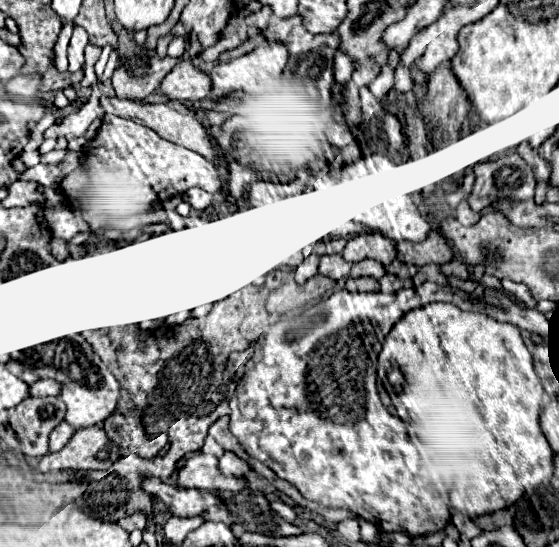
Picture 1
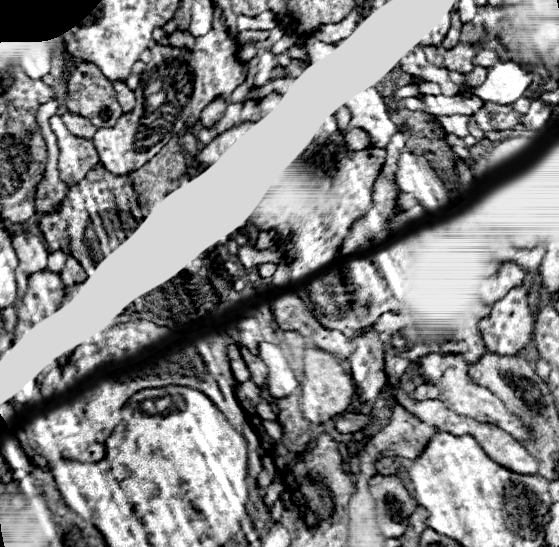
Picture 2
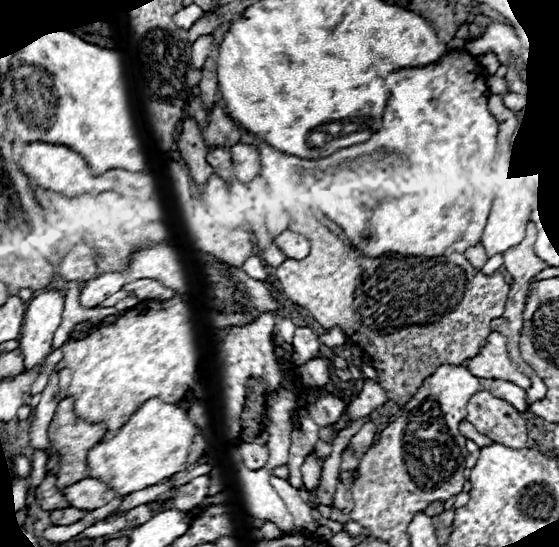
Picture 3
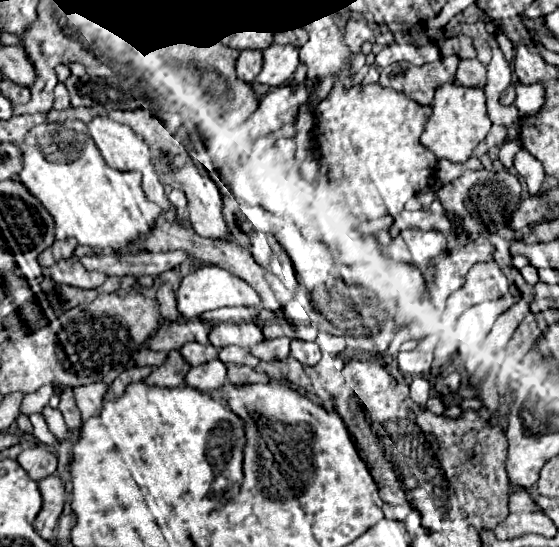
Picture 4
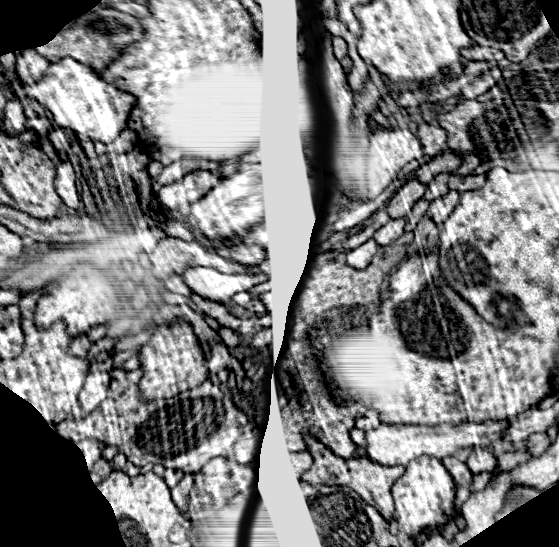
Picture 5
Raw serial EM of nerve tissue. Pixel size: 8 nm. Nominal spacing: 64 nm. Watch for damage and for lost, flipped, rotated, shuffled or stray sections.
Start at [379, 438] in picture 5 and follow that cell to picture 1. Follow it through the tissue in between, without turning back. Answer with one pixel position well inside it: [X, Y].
[230, 465]

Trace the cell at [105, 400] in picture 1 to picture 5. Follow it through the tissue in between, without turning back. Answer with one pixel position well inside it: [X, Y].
[193, 426]

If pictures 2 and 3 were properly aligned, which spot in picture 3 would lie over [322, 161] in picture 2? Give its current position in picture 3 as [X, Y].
[283, 435]

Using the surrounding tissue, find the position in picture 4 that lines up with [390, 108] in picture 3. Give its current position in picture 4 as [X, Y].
[215, 509]

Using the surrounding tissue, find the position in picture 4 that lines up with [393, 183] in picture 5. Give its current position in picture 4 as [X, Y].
[237, 314]

